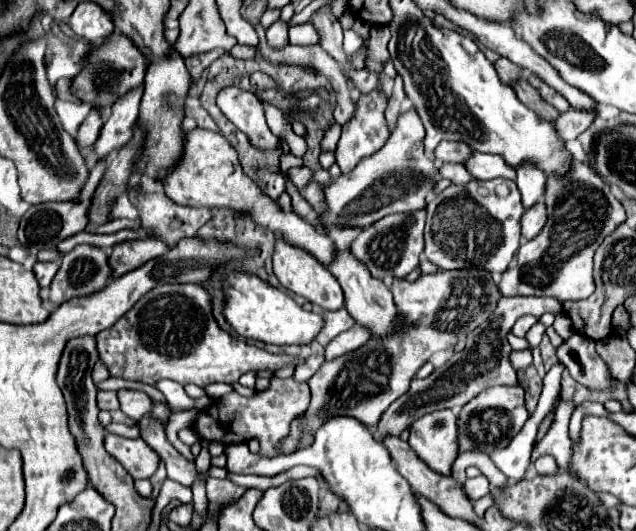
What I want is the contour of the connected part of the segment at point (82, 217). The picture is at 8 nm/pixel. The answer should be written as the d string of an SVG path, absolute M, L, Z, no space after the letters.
M105 158L99 160L93 168L91 168L91 182L83 188L81 192L81 202L79 204L63 204L63 202L47 202L47 204L39 204L39 206L31 206L23 218L21 218L21 226L19 226L19 242L27 248L35 248L35 250L43 250L43 248L55 248L59 240L65 240L77 232L83 232L85 226L89 224L87 220L87 208L89 208L89 200L91 194L95 192L99 180L105 174Z

